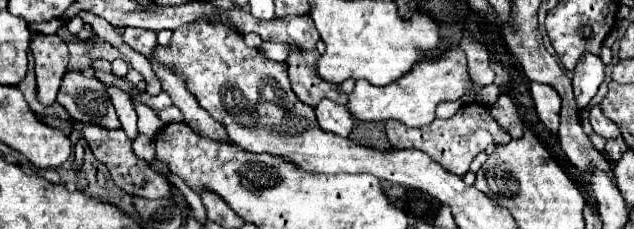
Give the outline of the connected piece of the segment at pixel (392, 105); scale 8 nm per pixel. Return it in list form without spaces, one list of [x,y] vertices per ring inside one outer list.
[[[450,46],[442,54],[434,56],[432,60],[418,62],[410,72],[398,78],[394,84],[388,86],[372,86],[366,80],[358,80],[354,92],[350,94],[348,108],[354,118],[358,120],[398,120],[410,128],[428,126],[436,118],[436,106],[440,102],[460,100],[470,84],[468,70],[466,70],[466,54],[460,46]]]

